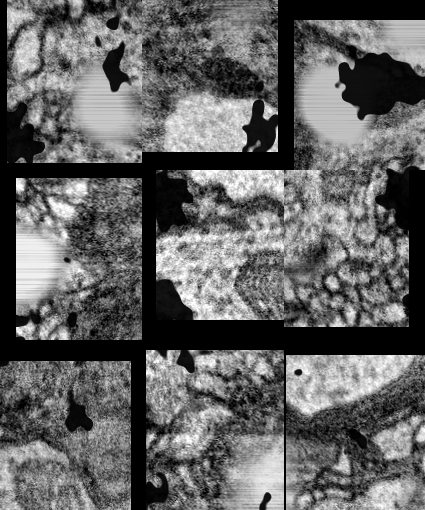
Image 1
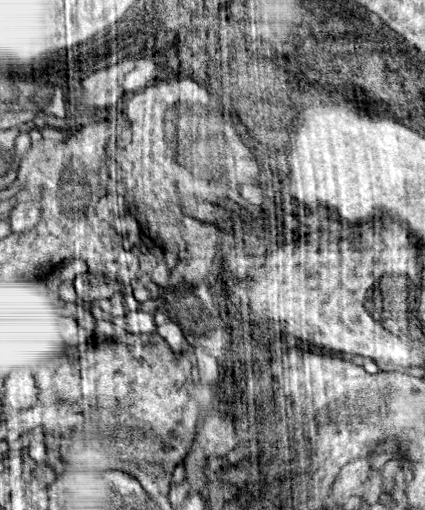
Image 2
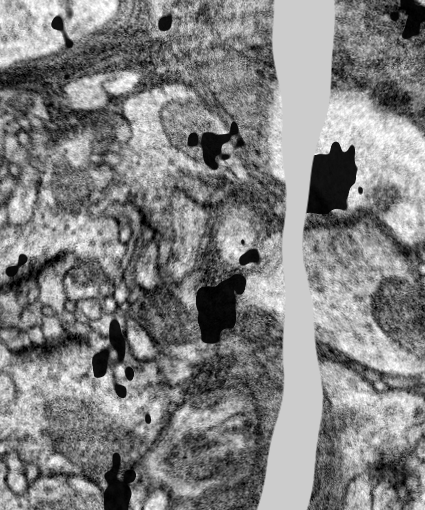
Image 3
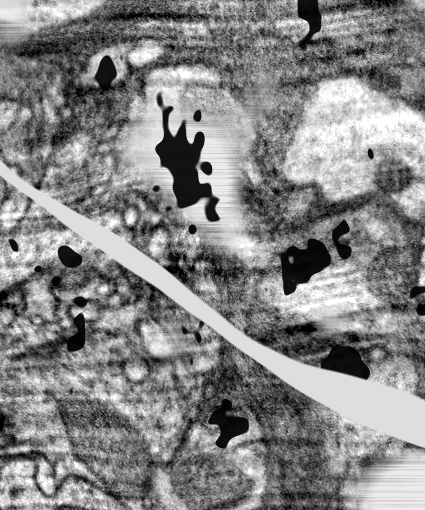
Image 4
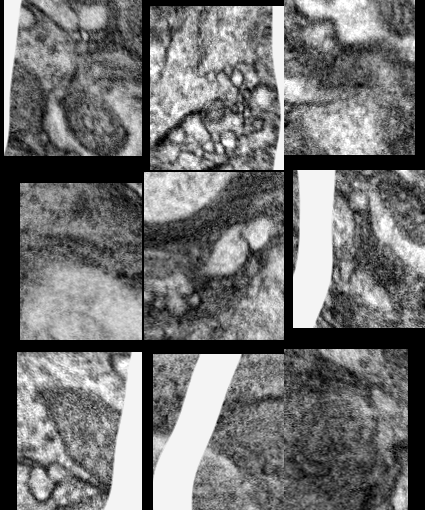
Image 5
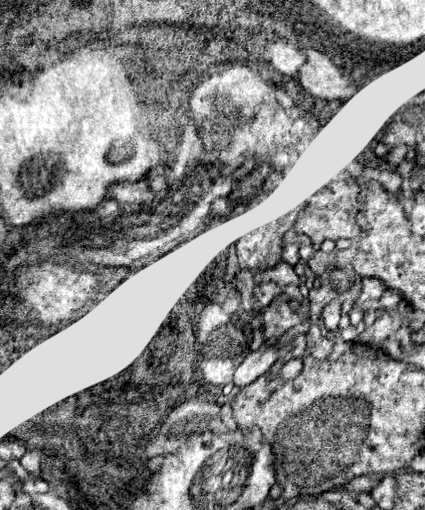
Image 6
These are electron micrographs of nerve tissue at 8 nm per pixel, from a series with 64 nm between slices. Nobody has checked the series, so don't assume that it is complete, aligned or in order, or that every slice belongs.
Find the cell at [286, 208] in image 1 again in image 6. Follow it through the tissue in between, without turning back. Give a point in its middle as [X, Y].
[422, 216]

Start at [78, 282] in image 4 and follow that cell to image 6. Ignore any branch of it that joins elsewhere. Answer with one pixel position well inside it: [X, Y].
[340, 281]

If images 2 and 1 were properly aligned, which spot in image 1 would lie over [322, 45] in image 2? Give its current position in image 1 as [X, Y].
[186, 27]

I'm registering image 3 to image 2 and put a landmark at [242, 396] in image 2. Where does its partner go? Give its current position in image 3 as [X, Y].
[222, 382]

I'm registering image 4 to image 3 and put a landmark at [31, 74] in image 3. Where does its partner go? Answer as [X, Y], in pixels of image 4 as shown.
[59, 43]

